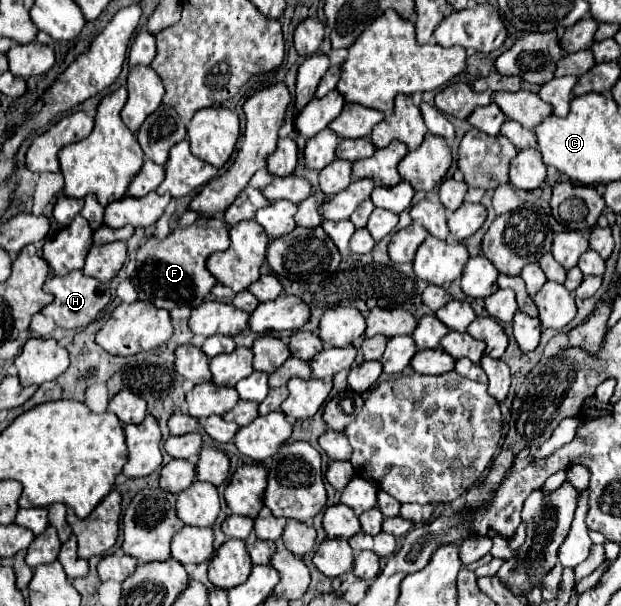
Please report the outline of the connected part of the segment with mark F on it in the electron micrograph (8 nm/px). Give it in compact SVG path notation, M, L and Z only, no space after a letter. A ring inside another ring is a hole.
M209 218L203 222L205 224L201 226L205 228L199 228L197 224L181 230L177 228L165 240L149 238L137 250L137 290L141 300L149 300L157 308L165 310L173 310L177 306L195 308L205 300L205 296L217 284L205 262L213 252L225 250L231 242L229 232L219 218Z

